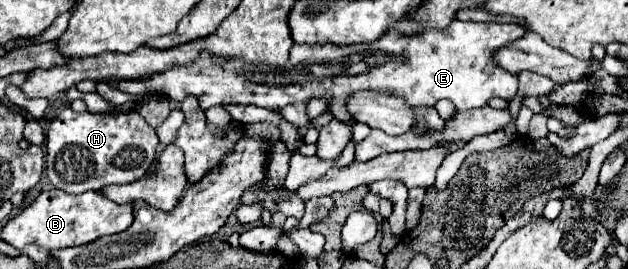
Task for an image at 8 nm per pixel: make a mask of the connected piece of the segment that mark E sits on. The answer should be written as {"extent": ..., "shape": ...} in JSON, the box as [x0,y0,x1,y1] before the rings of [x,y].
{"extent":[119,21,525,123],"shape":[[[453,21],[449,29],[427,29],[417,37],[389,33],[371,43],[293,45],[289,61],[281,69],[201,51],[197,59],[185,67],[173,65],[145,79],[123,79],[119,81],[119,89],[137,97],[163,95],[177,103],[181,103],[185,95],[193,95],[201,109],[229,103],[281,109],[281,105],[303,101],[305,97],[333,97],[333,117],[345,123],[350,120],[346,110],[349,93],[365,89],[405,97],[413,107],[433,107],[439,99],[449,99],[459,111],[467,111],[485,107],[491,97],[511,101],[517,95],[517,75],[501,69],[495,61],[495,53],[523,35],[525,27],[519,23]]]}

